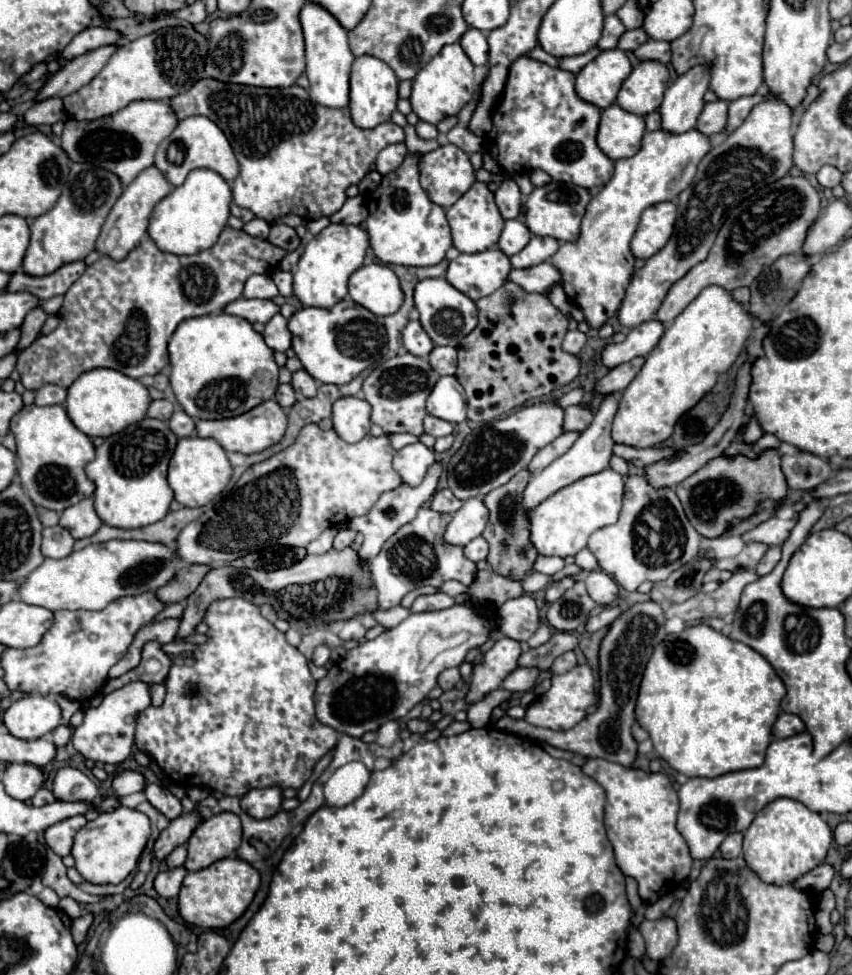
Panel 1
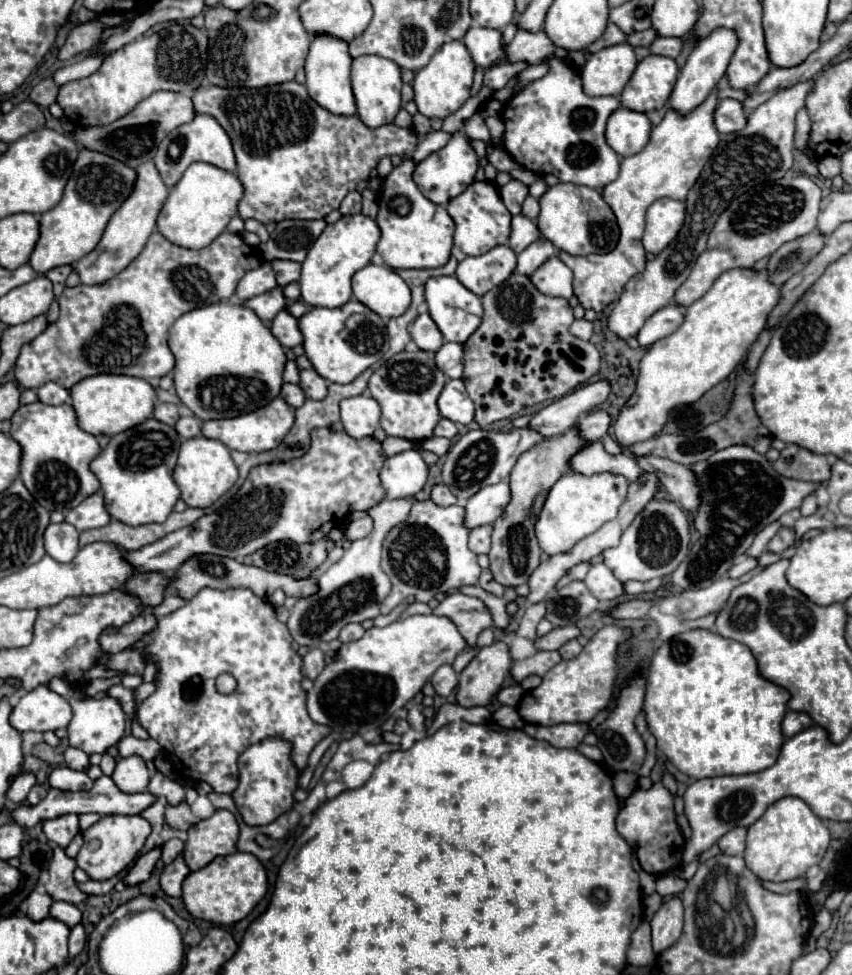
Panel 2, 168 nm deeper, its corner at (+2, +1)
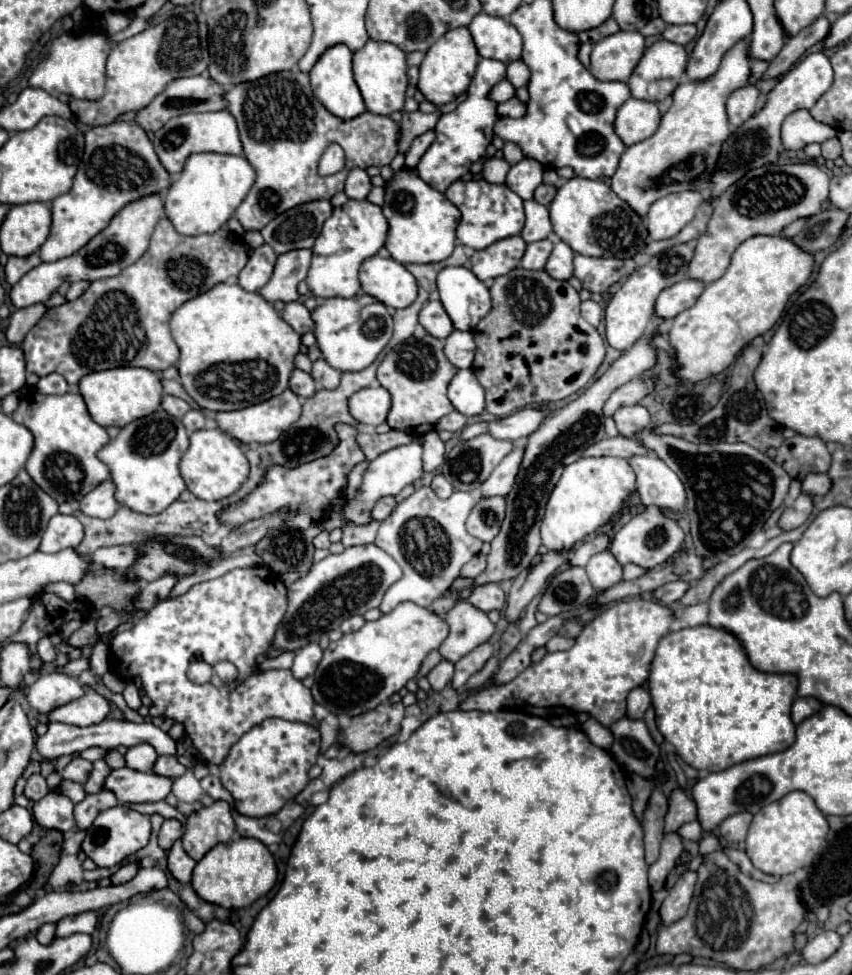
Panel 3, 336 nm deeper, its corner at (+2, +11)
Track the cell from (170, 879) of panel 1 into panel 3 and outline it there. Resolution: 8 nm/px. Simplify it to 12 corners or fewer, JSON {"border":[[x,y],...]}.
{"border":[[181,846],[169,850],[167,862],[173,878],[191,882],[197,862]]}

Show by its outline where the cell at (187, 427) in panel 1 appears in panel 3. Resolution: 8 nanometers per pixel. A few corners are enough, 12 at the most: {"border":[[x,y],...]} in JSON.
{"border":[[199,410],[183,416],[189,434],[205,428],[205,416]]}

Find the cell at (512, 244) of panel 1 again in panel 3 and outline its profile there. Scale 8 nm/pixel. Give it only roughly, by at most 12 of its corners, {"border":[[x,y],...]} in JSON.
{"border":[[535,200],[525,202],[527,244],[549,238],[553,226],[547,206]]}

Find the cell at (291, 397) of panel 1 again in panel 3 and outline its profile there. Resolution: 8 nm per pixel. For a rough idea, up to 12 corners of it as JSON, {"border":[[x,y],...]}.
{"border":[[297,370],[291,374],[289,388],[301,398],[317,392],[313,376]]}

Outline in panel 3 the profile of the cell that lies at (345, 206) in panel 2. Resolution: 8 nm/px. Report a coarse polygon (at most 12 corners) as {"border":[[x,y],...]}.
{"border":[[353,168],[345,182],[345,194],[365,200],[373,184],[363,168]]}

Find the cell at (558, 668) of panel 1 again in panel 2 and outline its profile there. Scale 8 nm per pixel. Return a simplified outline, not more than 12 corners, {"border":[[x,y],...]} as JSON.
{"border":[[577,640],[559,648],[563,660],[579,656],[581,646]]}

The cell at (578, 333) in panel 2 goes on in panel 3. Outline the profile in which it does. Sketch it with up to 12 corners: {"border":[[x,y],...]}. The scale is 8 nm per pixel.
{"border":[[581,302],[581,314],[591,326],[599,326],[603,310],[597,302]]}

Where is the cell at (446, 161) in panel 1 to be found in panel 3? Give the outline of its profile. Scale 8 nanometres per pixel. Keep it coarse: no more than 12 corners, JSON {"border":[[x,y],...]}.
{"border":[[479,60],[467,98],[435,126],[417,174],[445,192],[485,156],[507,66]]}

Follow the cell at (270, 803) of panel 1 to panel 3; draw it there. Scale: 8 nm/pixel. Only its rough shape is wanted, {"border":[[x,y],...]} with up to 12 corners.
{"border":[[267,718],[219,764],[243,816],[277,814],[309,782],[315,726]]}

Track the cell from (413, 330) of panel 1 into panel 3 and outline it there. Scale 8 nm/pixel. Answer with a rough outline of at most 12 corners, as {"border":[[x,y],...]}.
{"border":[[439,300],[419,312],[421,326],[435,338],[447,338],[455,328]]}

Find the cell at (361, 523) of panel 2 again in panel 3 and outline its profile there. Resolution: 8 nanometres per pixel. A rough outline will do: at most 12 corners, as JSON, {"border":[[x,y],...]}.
{"border":[[395,496],[381,498],[373,508],[375,520],[385,520],[395,508]]}

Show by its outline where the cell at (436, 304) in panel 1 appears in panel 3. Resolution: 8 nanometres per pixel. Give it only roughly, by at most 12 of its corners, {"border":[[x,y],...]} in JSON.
{"border":[[465,266],[443,268],[437,288],[457,330],[491,312],[489,288]]}

